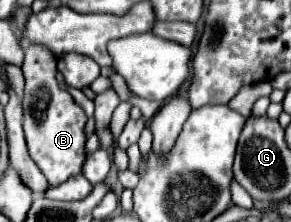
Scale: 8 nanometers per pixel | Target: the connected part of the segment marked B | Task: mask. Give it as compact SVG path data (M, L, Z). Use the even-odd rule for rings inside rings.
M28 45L24 65L22 65L24 77L26 77L26 89L24 89L24 135L28 143L30 157L40 167L40 171L46 175L50 185L60 185L68 177L78 175L84 163L84 125L86 115L82 107L76 105L70 93L60 91L56 81L56 57L44 49L44 45Z

